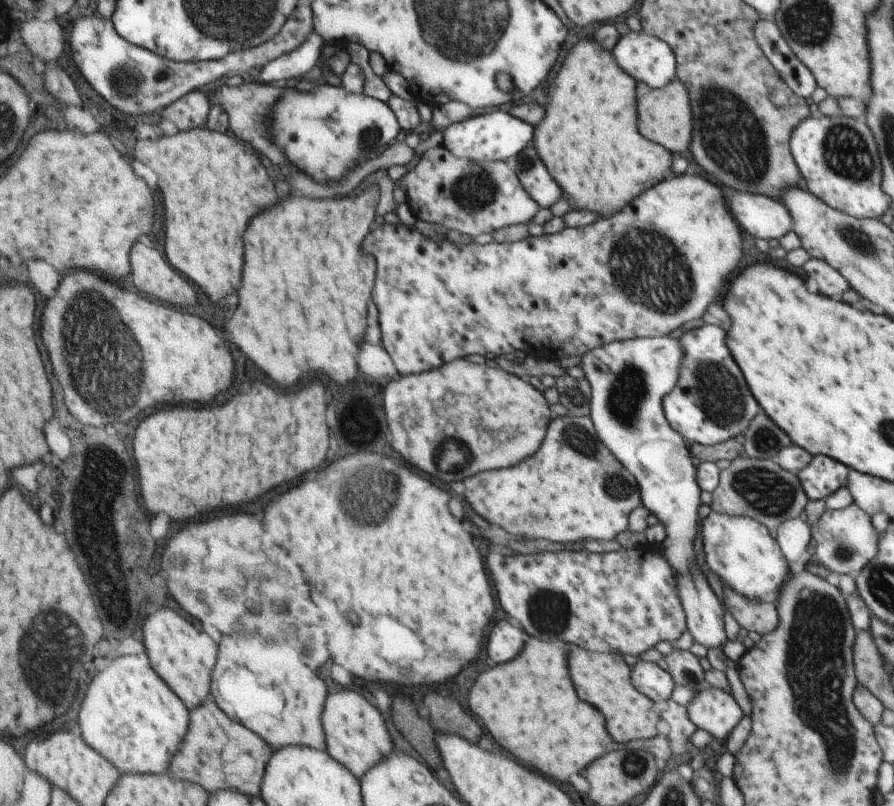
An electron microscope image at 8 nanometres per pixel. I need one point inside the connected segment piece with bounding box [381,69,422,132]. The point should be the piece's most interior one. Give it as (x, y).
(402, 103)

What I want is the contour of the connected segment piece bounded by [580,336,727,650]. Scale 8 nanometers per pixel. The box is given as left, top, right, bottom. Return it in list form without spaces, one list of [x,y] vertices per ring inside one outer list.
[[[642,337],[610,342],[587,351],[581,358],[580,368],[584,372],[584,379],[590,384],[589,416],[600,436],[600,442],[634,476],[644,508],[648,508],[648,512],[665,527],[666,538],[661,542],[661,549],[664,551],[664,558],[676,572],[676,590],[686,614],[687,630],[692,634],[693,642],[702,644],[707,650],[714,650],[714,648],[722,649],[726,642],[725,610],[710,588],[706,576],[700,570],[694,552],[694,542],[698,534],[697,526],[700,523],[698,508],[702,504],[702,490],[696,482],[697,468],[692,463],[688,443],[676,430],[672,430],[662,408],[662,399],[678,382],[682,360],[684,360],[684,348],[680,346],[678,338]]]

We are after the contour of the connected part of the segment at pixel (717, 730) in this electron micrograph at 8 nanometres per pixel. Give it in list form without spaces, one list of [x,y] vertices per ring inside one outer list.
[[[714,687],[693,695],[686,707],[697,728],[718,739],[728,738],[743,717],[742,709],[732,694]]]

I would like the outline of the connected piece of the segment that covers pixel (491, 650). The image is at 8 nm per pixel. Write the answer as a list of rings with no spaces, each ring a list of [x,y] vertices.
[[[498,620],[486,642],[486,654],[496,664],[512,660],[524,646],[524,634],[508,620]]]

